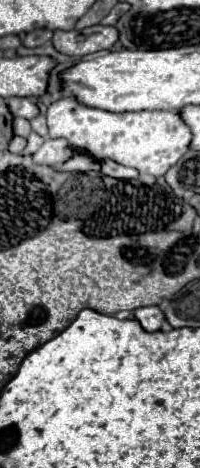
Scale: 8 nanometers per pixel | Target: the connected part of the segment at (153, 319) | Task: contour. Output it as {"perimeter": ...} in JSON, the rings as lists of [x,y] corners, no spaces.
{"perimeter":[[[139,307],[133,313],[145,331],[159,331],[165,321],[163,311],[159,307]]]}

